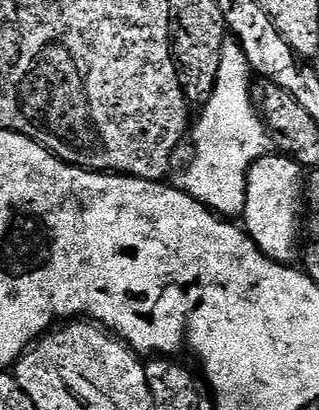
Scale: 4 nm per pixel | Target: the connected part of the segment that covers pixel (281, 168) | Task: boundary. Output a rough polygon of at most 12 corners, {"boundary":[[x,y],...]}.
{"boundary":[[266,153],[247,176],[244,229],[268,258],[299,254],[303,167]]}

